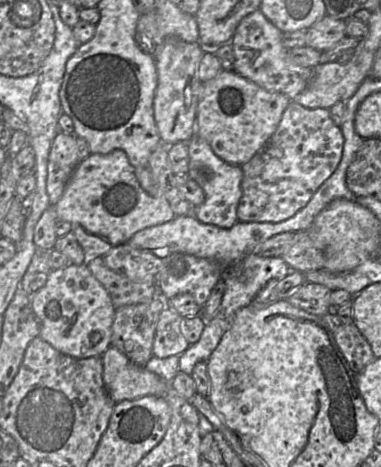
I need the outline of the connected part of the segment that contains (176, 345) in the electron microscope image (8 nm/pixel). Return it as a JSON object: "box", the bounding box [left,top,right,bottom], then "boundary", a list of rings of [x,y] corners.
{"box":[152,307,190,358],"boundary":[[[165,307],[159,316],[152,353],[158,358],[181,355],[190,346],[181,332],[184,318]]]}

